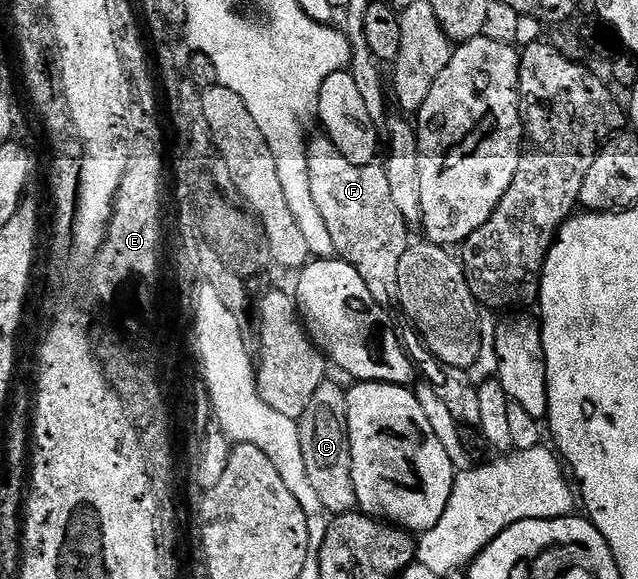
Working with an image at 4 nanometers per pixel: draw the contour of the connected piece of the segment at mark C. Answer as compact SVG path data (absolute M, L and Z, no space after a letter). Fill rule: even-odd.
M332 381L318 385L318 389L314 389L314 397L310 397L310 405L306 405L306 413L302 413L298 422L302 458L306 460L306 474L310 477L310 485L314 485L314 493L318 493L322 505L333 516L353 510L357 502L348 432L347 390Z

